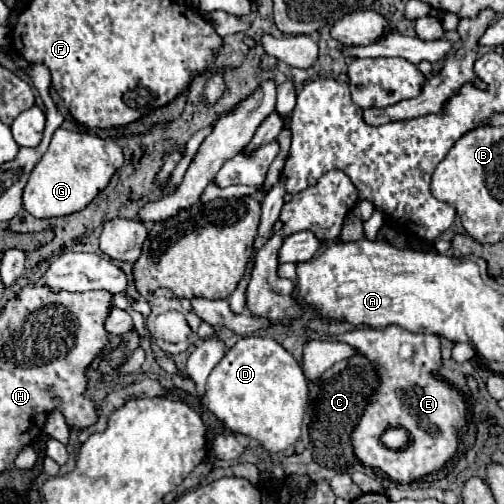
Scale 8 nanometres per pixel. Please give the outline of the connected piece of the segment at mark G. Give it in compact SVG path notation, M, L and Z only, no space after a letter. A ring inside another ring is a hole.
M57 129L47 153L39 159L23 189L23 207L37 219L63 217L85 209L99 191L103 191L111 175L123 165L123 151L113 139L101 139L89 133Z

